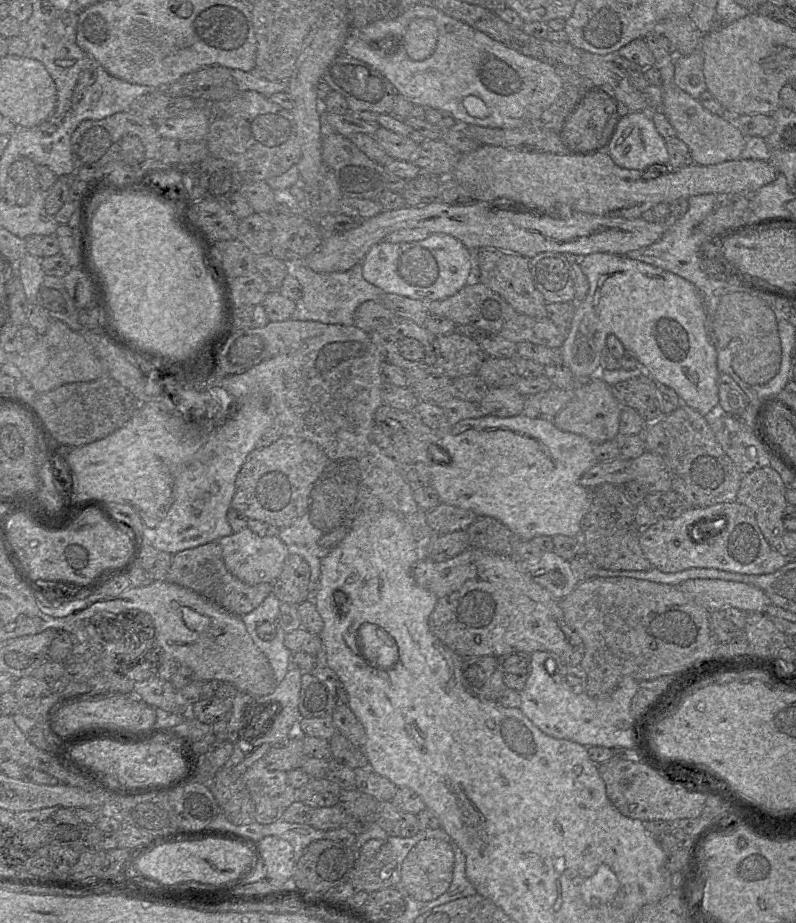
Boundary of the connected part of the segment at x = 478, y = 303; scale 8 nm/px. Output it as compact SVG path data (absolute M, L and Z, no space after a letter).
M472 279L452 296L426 303L429 314L444 316L457 325L469 325L491 332L514 343L531 342L549 348L560 348L568 333L565 329L557 327L548 317L532 318L517 312L496 292L477 279Z

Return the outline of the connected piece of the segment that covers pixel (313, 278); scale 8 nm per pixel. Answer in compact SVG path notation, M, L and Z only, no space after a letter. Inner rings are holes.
M305 262L291 264L291 274L297 278L303 288L302 297L296 301L296 309L291 319L317 321L324 324L354 325L355 310L364 302L380 301L384 292L365 280L362 262L344 272L318 273L310 269Z

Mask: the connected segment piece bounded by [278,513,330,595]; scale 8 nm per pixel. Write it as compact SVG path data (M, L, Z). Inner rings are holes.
M308 513L300 517L291 526L279 529L278 537L286 544L289 553L301 556L308 563L311 571L310 582L313 595L321 575L321 559L330 551L323 550L319 545L319 540L324 532L311 523Z

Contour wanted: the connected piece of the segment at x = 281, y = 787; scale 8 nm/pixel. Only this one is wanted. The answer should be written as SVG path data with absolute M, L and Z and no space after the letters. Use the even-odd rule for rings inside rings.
M263 758L254 762L243 777L255 805L257 823L271 824L281 820L286 809L296 801L296 789L289 785L287 772L268 769Z

